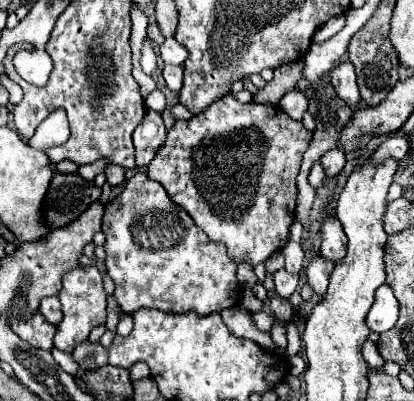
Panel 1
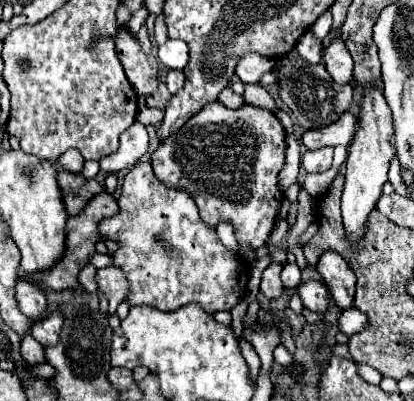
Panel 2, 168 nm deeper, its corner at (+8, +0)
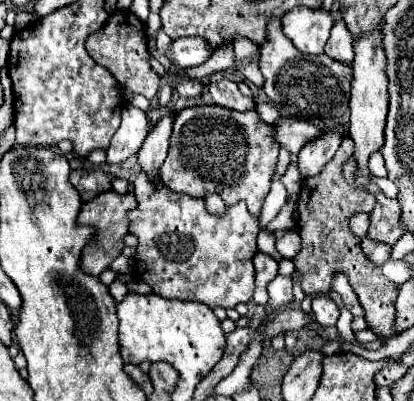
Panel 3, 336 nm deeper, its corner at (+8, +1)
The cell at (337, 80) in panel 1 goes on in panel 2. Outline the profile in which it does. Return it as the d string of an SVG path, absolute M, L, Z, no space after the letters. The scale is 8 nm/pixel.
M340 37L332 39L330 45L324 49L324 65L328 73L332 75L334 81L338 83L350 83L352 81L352 71L354 71L354 61L350 57L350 51L346 49L344 41Z

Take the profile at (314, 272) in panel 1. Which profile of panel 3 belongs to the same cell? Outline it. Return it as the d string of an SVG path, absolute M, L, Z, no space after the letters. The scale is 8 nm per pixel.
M318 294L312 298L312 314L318 324L322 326L334 326L338 320L338 306L328 294Z

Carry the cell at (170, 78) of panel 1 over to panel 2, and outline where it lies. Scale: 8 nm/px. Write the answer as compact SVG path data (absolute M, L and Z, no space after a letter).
M170 71L170 73L166 75L166 85L168 85L168 89L170 89L172 95L178 93L178 91L184 87L184 81L186 81L186 77L184 77L182 71Z

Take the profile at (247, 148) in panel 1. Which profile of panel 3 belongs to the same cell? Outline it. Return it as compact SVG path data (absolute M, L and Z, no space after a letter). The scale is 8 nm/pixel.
M216 104L184 108L174 116L170 150L160 168L160 178L170 190L194 198L218 194L228 206L246 202L248 212L260 218L280 150L274 134L276 128L262 122L256 110L236 112Z

